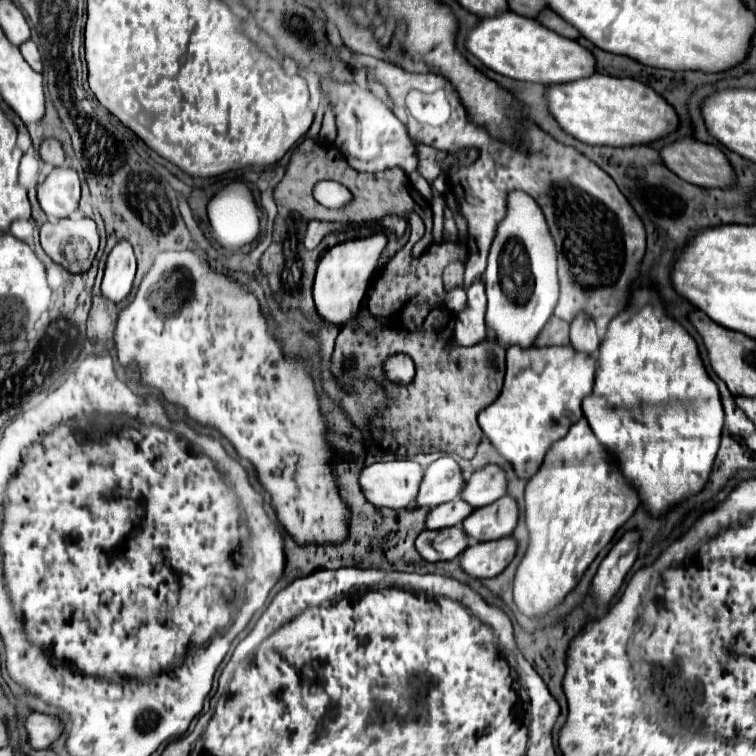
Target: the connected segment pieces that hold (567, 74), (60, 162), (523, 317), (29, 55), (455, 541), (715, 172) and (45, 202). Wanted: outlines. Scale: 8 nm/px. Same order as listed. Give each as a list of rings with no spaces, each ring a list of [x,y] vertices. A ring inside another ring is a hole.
[[[512,10],[500,12],[490,18],[480,18],[478,24],[466,34],[464,46],[486,68],[514,80],[558,84],[594,74],[594,56],[586,48],[544,28],[538,20],[524,18]]]
[[[54,138],[44,140],[40,146],[40,156],[44,162],[52,164],[52,166],[66,166],[66,158],[64,158],[64,150],[62,144]]]
[[[520,192],[508,194],[508,214],[496,230],[488,268],[484,272],[488,310],[486,328],[494,334],[500,348],[532,348],[538,334],[554,314],[558,302],[556,246],[548,234],[544,214],[532,198]]]
[[[30,40],[28,44],[24,44],[22,48],[20,48],[20,52],[22,52],[22,56],[24,56],[24,60],[36,70],[36,72],[42,72],[44,70],[44,66],[42,66],[42,56],[40,56],[40,52],[38,52],[38,48],[36,48],[36,44]]]
[[[460,526],[446,530],[424,530],[416,538],[414,546],[426,562],[444,562],[456,558],[468,546],[468,538],[464,538]]]
[[[680,138],[660,150],[668,170],[682,180],[704,188],[724,188],[734,182],[734,172],[720,148],[694,138]]]
[[[54,168],[38,186],[38,202],[46,216],[68,218],[80,202],[80,178],[72,168]]]

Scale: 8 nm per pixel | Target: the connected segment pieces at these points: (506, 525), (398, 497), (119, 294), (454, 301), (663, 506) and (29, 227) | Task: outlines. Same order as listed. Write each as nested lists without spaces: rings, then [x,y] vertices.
[[[502,496],[494,504],[476,508],[464,522],[462,530],[474,542],[488,542],[510,536],[518,522],[518,506],[510,496]]]
[[[414,460],[370,464],[360,474],[360,488],[366,500],[384,508],[416,508],[414,498],[424,468]]]
[[[107,236],[105,251],[103,256],[99,260],[98,272],[94,284],[94,286],[100,286],[102,282],[102,296],[104,296],[106,300],[110,300],[110,302],[122,302],[124,298],[128,298],[130,290],[133,289],[132,292],[134,292],[134,288],[136,288],[136,276],[138,276],[138,258],[137,258],[137,271],[136,271],[136,258],[134,258],[134,252],[132,252],[132,246],[130,246],[130,244],[126,242],[126,240],[120,240],[118,244],[117,242],[118,238],[116,238],[116,236],[112,236],[112,246],[110,246],[110,244],[108,244],[108,236]]]
[[[455,287],[453,290],[448,291],[446,294],[446,305],[455,313],[465,310],[467,306],[465,290],[460,287]]]
[[[650,290],[634,292],[632,306],[610,322],[598,350],[594,390],[582,402],[582,412],[602,448],[618,460],[620,474],[628,480],[640,498],[640,506],[652,518],[666,516],[674,506],[706,488],[724,426],[718,386],[706,374],[694,338],[664,314],[662,302]]]
[[[30,204],[30,218],[28,218],[28,220],[26,220],[26,218],[21,218],[21,220],[12,222],[10,232],[12,232],[12,234],[18,238],[18,240],[26,242],[26,244],[32,248],[32,252],[36,254],[36,250],[38,250],[36,242],[40,244],[40,228],[36,228],[36,226],[34,226],[34,222],[32,222],[32,204]]]

